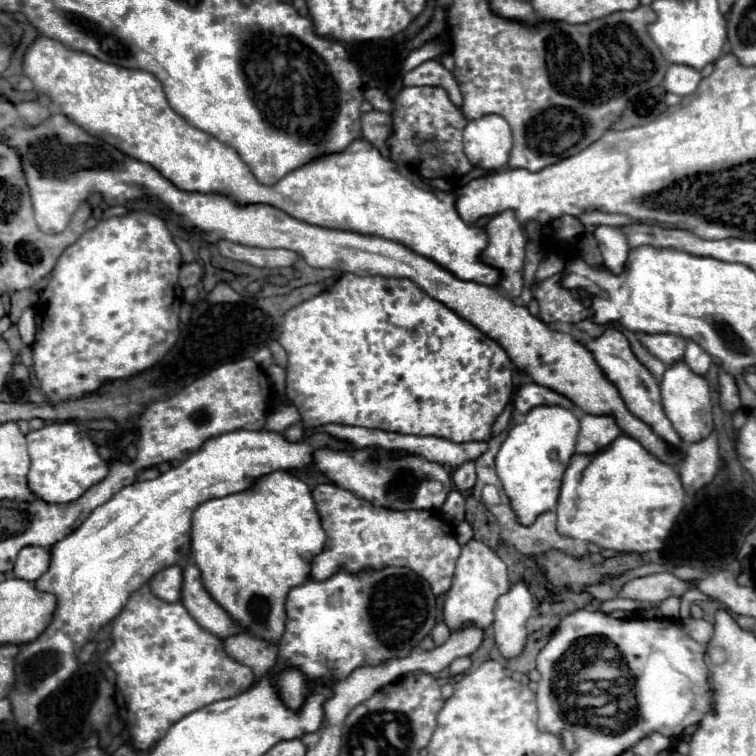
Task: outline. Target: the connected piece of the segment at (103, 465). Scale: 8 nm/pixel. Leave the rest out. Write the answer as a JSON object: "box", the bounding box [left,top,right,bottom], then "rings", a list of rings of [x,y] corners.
{"box":[27,423,109,503],"rings":[[[49,423],[43,429],[31,431],[27,433],[27,445],[31,457],[31,471],[27,475],[29,489],[47,503],[75,501],[109,473],[109,465],[101,459],[97,445],[75,423]]]}

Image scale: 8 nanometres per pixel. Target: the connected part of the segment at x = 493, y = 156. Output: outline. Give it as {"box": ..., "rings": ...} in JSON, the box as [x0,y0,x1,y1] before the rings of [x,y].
{"box":[463,115,513,171],"rings":[[[485,115],[467,123],[463,147],[469,161],[487,171],[507,167],[513,139],[509,123],[501,115]]]}

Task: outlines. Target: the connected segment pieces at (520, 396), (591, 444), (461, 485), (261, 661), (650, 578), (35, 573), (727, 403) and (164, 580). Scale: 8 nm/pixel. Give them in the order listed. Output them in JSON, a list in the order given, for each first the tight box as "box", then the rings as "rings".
[{"box":[513,383,573,413],"rings":[[[527,383],[517,389],[517,395],[513,397],[513,407],[519,413],[527,413],[531,407],[537,405],[563,405],[567,409],[573,409],[573,403],[569,399],[563,399],[563,395],[541,387],[537,383]]]},{"box":[577,415,621,453],"rings":[[[583,415],[577,439],[577,453],[595,453],[621,435],[613,415]]]},{"box":[453,461,475,491],"rings":[[[467,461],[461,467],[457,467],[453,473],[453,481],[459,491],[471,489],[475,485],[475,461]]]},{"box":[225,633,279,681],"rings":[[[239,633],[225,639],[225,651],[233,659],[239,659],[239,663],[251,667],[257,681],[275,669],[279,655],[279,647],[275,643],[251,637],[249,633]]]},{"box":[619,573,687,603],"rings":[[[655,573],[655,575],[645,575],[645,577],[637,577],[631,579],[629,583],[625,583],[619,591],[619,597],[627,597],[633,599],[637,603],[659,603],[671,595],[681,597],[687,589],[687,583],[679,583],[679,579],[675,579],[675,575],[671,573]]]},{"box":[13,547,51,581],"rings":[[[23,547],[17,555],[13,575],[25,581],[37,581],[43,571],[47,571],[47,563],[51,561],[51,555],[43,547]]]},{"box":[719,367,741,413],"rings":[[[719,367],[719,403],[729,413],[741,407],[739,389],[735,385],[735,379],[723,367]]]},{"box":[151,565,183,603],"rings":[[[173,565],[151,579],[151,589],[159,599],[173,603],[181,599],[181,583],[183,583],[183,569],[179,565]]]}]

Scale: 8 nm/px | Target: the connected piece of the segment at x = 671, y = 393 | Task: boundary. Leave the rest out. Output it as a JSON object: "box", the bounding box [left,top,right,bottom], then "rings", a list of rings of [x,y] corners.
{"box":[661,359,713,445],"rings":[[[681,359],[669,365],[661,379],[661,397],[663,397],[663,409],[673,425],[673,429],[679,433],[685,445],[691,445],[699,439],[705,439],[713,431],[713,417],[711,417],[711,393],[709,383],[703,375],[697,375],[689,369],[689,365]]]}

